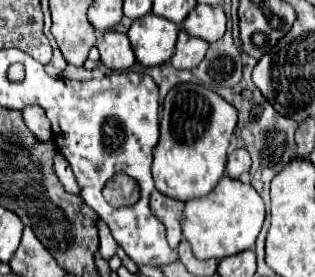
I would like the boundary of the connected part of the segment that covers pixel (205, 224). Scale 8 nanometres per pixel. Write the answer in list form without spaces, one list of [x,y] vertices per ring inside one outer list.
[[[222,177],[208,195],[186,201],[182,233],[188,239],[194,257],[222,259],[254,247],[262,223],[264,223],[264,201],[258,197],[256,189],[238,179]]]

